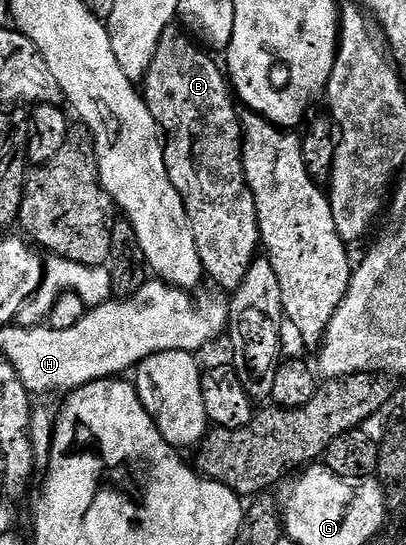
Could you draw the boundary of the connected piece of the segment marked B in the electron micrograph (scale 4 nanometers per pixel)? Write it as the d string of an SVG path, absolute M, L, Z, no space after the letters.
M173 25L168 27L159 41L158 51L143 80L143 98L155 117L158 128L167 136L164 140L165 168L172 185L185 203L204 274L209 279L213 278L223 290L233 293L247 277L262 246L255 201L241 164L243 130L241 131L241 123L237 120L237 111L233 108L235 99L226 72L221 67L220 71L216 61L211 56L204 55L205 51L188 34L180 35L176 29L178 28Z

